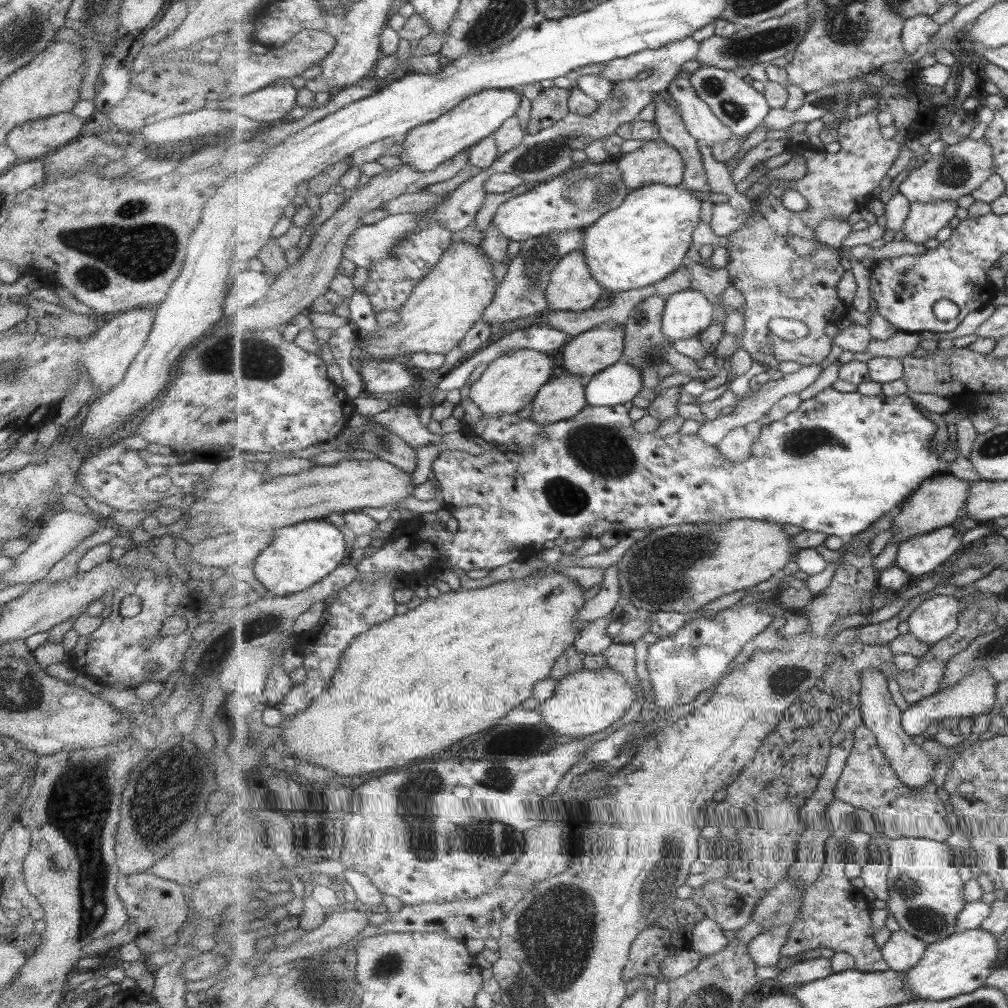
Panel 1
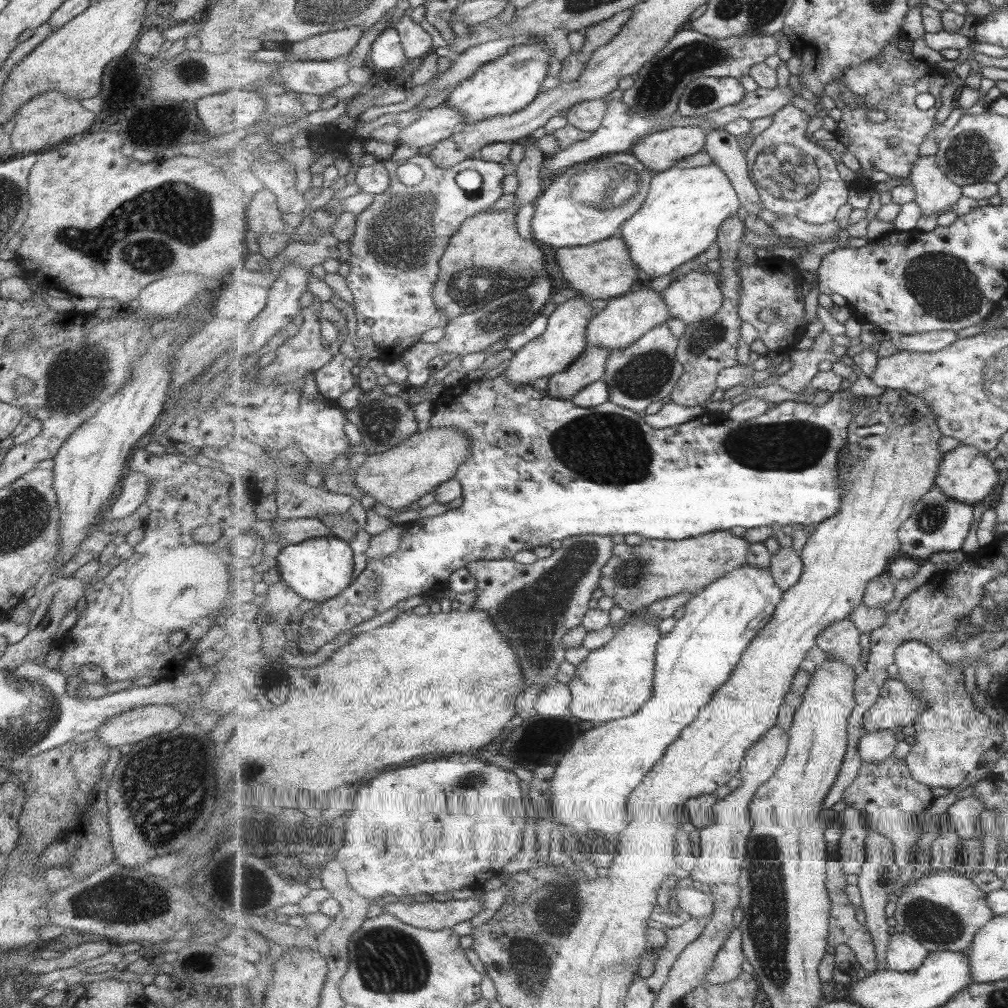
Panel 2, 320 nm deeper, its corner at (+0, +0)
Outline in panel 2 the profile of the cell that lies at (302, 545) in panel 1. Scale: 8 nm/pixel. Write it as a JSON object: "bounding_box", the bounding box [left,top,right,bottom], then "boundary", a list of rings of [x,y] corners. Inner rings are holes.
{"bounding_box":[276,535,355,603],"boundary":[[[335,535],[317,537],[276,549],[278,569],[285,582],[305,600],[322,603],[339,596],[352,585],[355,574],[355,558],[349,542]]]}

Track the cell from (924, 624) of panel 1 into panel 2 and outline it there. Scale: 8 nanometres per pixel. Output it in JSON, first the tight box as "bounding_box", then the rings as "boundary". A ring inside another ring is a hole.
{"bounding_box":[896,640,1005,788],"boundary":[[[913,640],[905,642],[896,650],[896,666],[900,673],[900,680],[912,690],[912,693],[927,705],[927,710],[921,712],[915,722],[915,743],[910,753],[905,758],[912,776],[925,787],[957,788],[959,784],[969,778],[969,774],[975,768],[980,768],[980,763],[985,753],[991,749],[998,749],[1005,736],[998,723],[991,722],[987,714],[979,712],[973,704],[973,696],[969,694],[965,686],[963,673],[955,672],[950,662],[947,662],[937,651],[934,651],[928,643]]]}

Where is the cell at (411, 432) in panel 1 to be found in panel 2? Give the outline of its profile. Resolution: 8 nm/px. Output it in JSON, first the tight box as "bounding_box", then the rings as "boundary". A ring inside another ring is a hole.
{"bounding_box":[299,375,867,655],"boundary":[[[503,375],[487,379],[484,382],[461,381],[454,387],[454,390],[447,390],[439,398],[439,405],[433,408],[431,426],[435,428],[458,428],[472,438],[472,457],[460,466],[456,476],[464,488],[462,505],[457,509],[447,511],[445,514],[406,525],[400,550],[397,550],[391,556],[367,561],[367,567],[344,592],[335,598],[317,603],[312,609],[302,614],[299,621],[299,650],[304,655],[315,654],[321,646],[333,642],[337,634],[341,634],[344,630],[355,628],[355,626],[363,624],[365,620],[375,618],[377,614],[387,612],[397,602],[406,601],[407,598],[409,599],[412,596],[426,596],[427,592],[435,594],[439,590],[449,587],[450,576],[453,576],[456,570],[467,568],[471,562],[509,560],[513,556],[517,556],[517,552],[521,552],[521,550],[532,551],[537,546],[549,546],[553,540],[562,542],[566,538],[576,537],[580,534],[611,536],[615,536],[615,534],[623,536],[638,534],[643,539],[680,541],[719,530],[729,530],[729,528],[735,528],[735,526],[741,526],[741,528],[747,530],[762,526],[770,527],[771,524],[789,525],[793,528],[799,525],[811,524],[815,527],[820,522],[837,516],[837,512],[841,508],[841,493],[844,491],[842,487],[844,482],[839,476],[838,460],[840,458],[838,458],[838,454],[848,443],[848,426],[854,412],[861,407],[864,408],[865,397],[867,396],[855,396],[854,394],[839,391],[833,393],[831,399],[822,407],[815,407],[810,402],[795,402],[792,399],[783,401],[776,407],[769,409],[765,414],[745,422],[735,422],[725,415],[707,413],[685,424],[658,429],[649,426],[645,422],[645,416],[639,416],[637,411],[619,406],[611,400],[596,407],[581,408],[572,400],[553,398],[553,395],[550,395],[548,391],[540,391],[529,384],[511,386]],[[376,580],[380,580],[378,591],[370,591]]]}

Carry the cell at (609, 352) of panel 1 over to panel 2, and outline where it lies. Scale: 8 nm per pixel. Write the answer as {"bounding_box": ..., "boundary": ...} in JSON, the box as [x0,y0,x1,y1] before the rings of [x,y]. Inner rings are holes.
{"bounding_box":[588,288,671,351],"boundary":[[[651,288],[629,292],[624,296],[611,299],[608,305],[589,323],[588,342],[598,347],[620,351],[639,341],[650,330],[665,324],[671,318],[669,306],[660,292],[655,292]]]}

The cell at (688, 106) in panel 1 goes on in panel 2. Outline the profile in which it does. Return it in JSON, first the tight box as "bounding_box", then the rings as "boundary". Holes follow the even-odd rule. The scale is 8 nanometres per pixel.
{"bounding_box":[705,128,764,216],"boundary":[[[725,128],[711,129],[705,151],[729,175],[746,212],[759,216],[764,202],[751,177],[747,151],[741,149],[737,137]]]}

